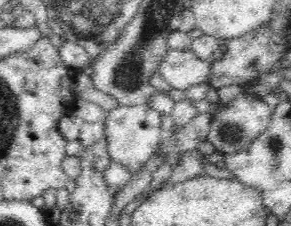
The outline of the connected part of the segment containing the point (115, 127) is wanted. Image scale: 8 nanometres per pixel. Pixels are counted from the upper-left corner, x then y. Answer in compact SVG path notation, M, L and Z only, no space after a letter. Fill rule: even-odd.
M147 103L135 106L118 106L107 113L106 120L100 127L107 139L107 150L111 160L129 169L133 175L156 154L162 143L162 114L151 109Z

